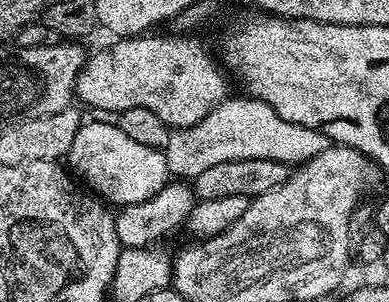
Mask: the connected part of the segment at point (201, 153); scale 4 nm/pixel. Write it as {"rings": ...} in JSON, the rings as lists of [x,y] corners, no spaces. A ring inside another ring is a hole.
{"rings":[[[245,102],[221,103],[196,125],[171,130],[165,150],[171,176],[192,181],[197,175],[204,173],[204,169],[212,169],[212,165],[224,165],[224,161],[263,159],[301,165],[327,147],[328,140],[320,132],[303,127],[266,103]]]}

